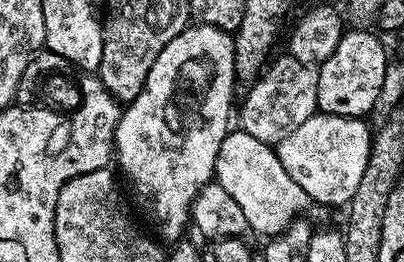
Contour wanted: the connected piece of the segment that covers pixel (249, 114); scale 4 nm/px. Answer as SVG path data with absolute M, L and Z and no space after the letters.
M283 55L276 62L269 64L262 75L251 82L244 102L239 102L239 128L245 133L254 135L254 139L262 139L262 143L275 146L294 127L306 123L317 112L318 72L313 66L298 63L291 55Z

